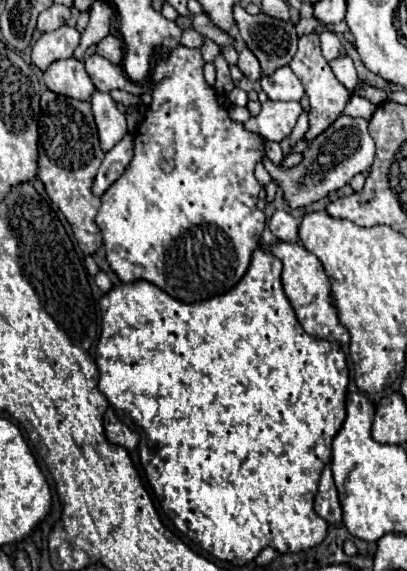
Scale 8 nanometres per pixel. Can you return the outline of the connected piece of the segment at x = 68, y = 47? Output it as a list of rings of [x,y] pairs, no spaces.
[[[64,24],[54,32],[46,32],[38,36],[38,40],[32,46],[32,62],[42,72],[46,72],[52,62],[62,58],[72,58],[78,46],[78,40],[80,40],[80,34],[76,32],[74,26],[68,26],[68,24]]]

